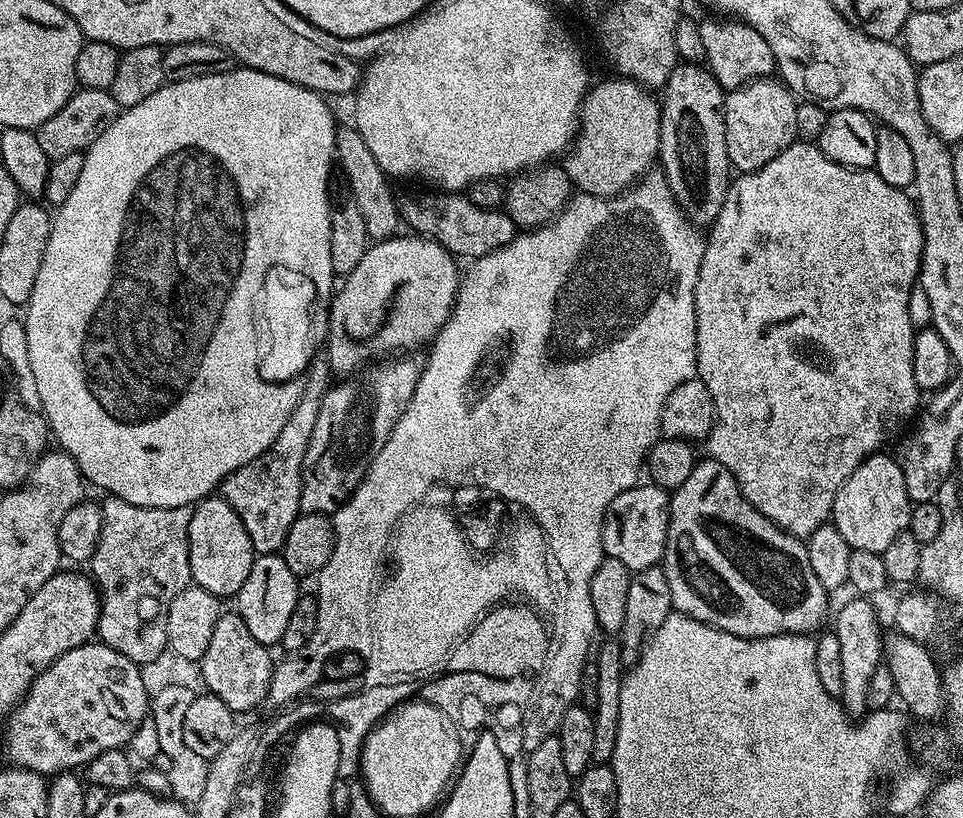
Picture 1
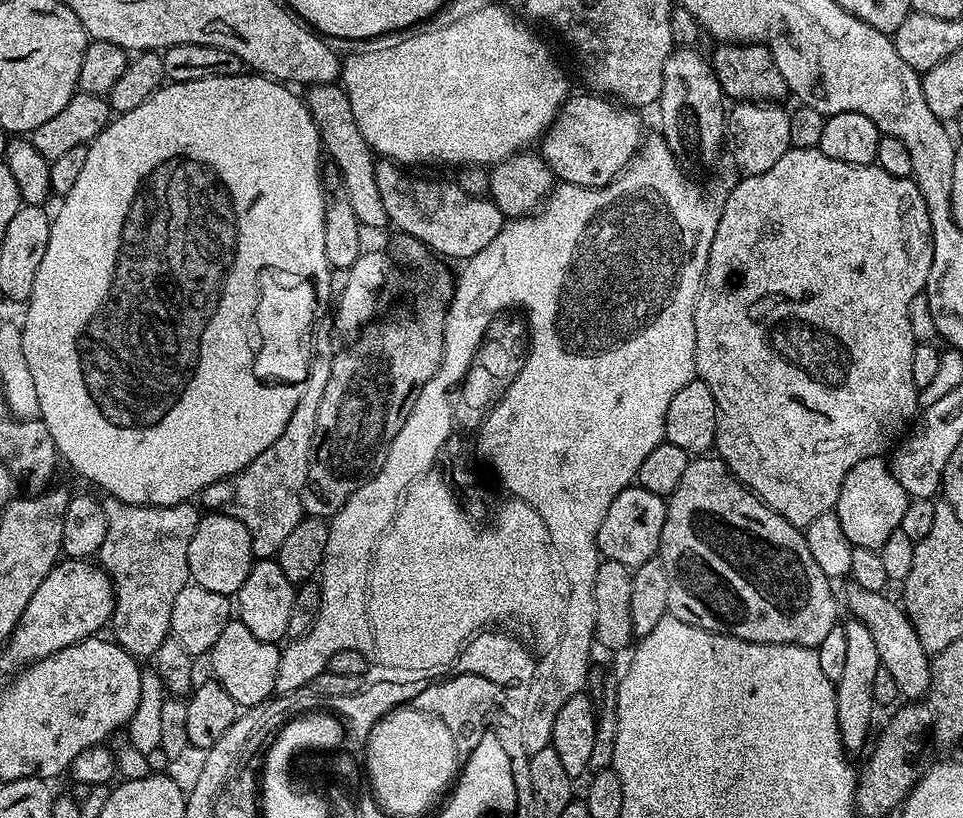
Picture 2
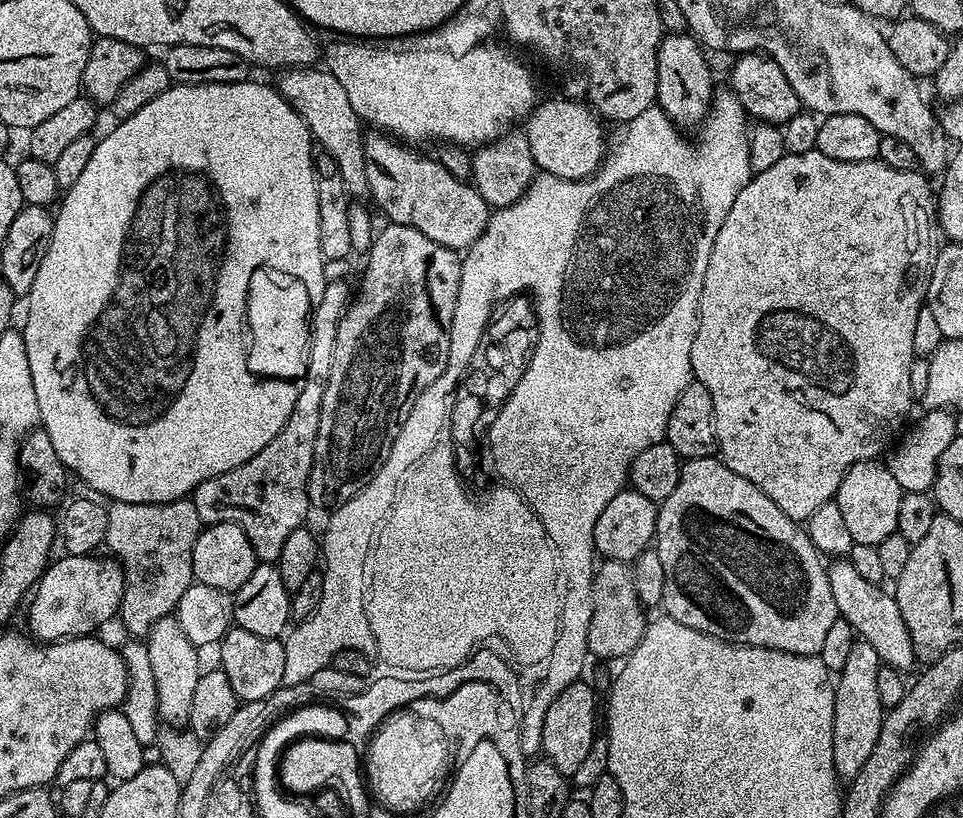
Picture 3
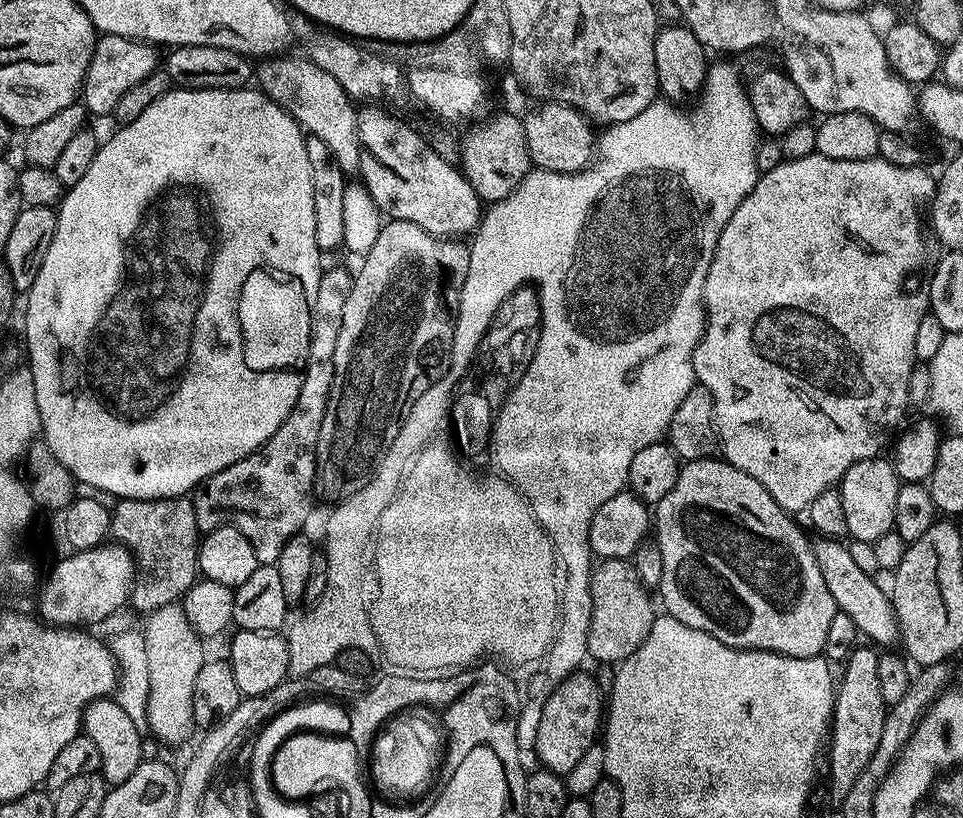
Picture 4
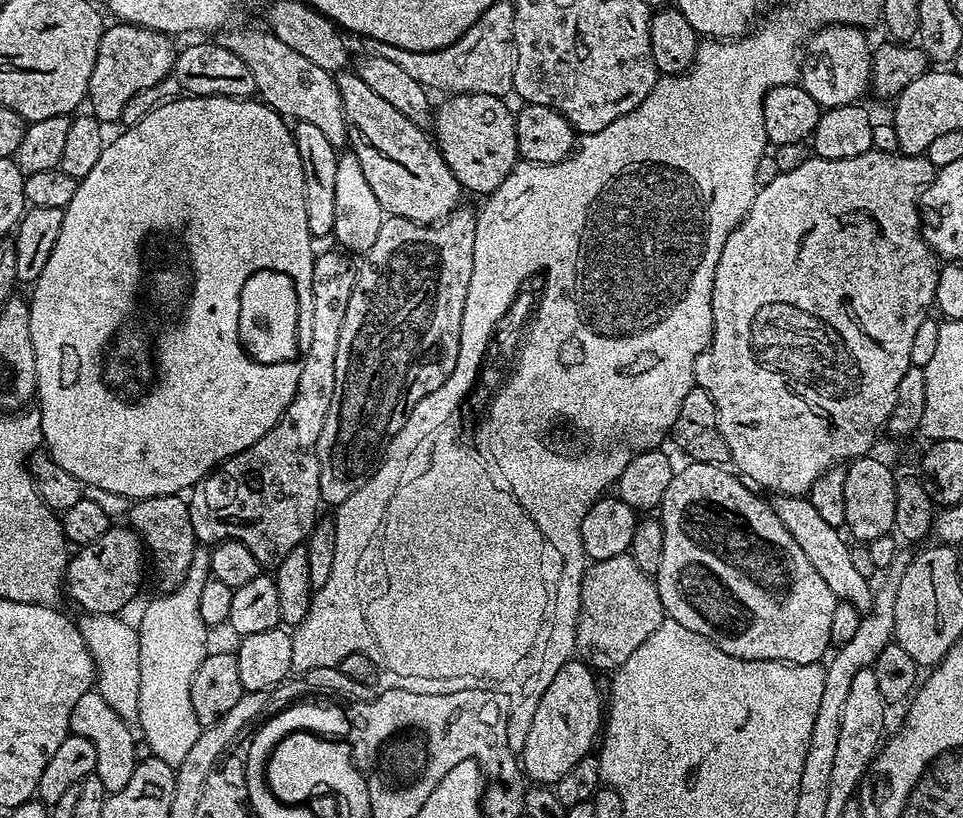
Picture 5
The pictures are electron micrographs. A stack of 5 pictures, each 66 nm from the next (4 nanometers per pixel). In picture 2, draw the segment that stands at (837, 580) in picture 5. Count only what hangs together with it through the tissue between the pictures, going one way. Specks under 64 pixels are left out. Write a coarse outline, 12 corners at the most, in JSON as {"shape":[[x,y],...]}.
{"shape":[[849,589],[901,697],[925,696],[930,655],[897,601]]}

